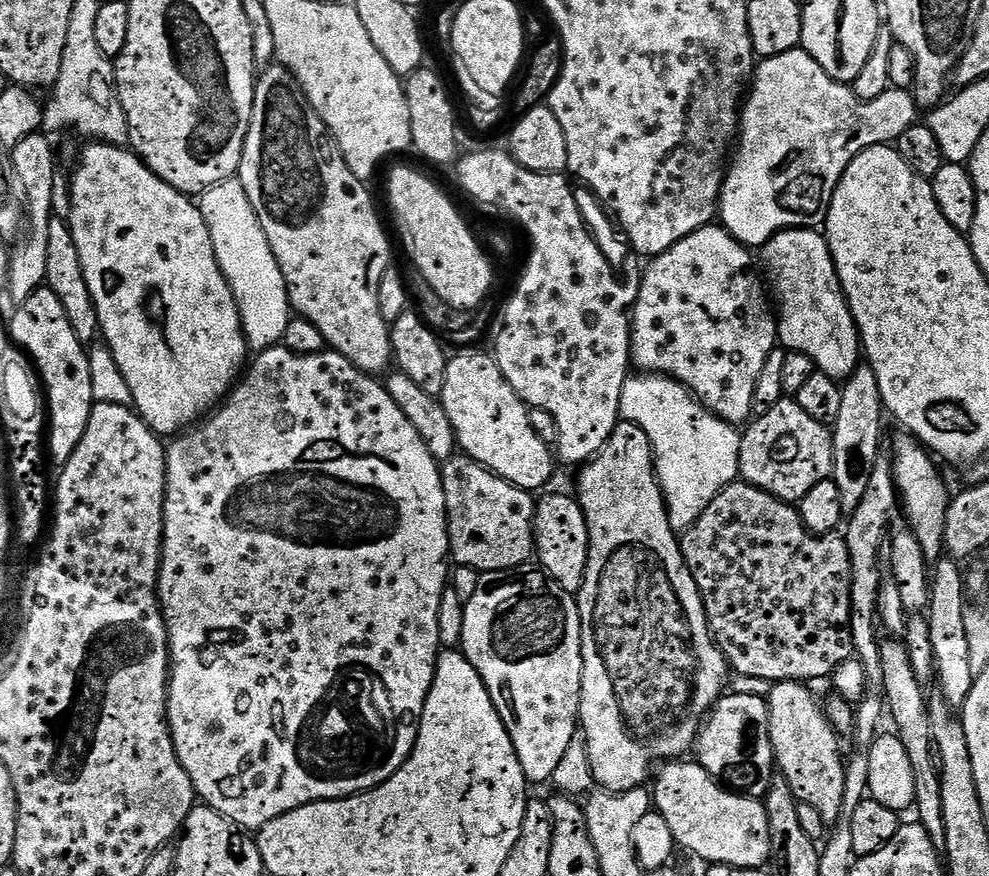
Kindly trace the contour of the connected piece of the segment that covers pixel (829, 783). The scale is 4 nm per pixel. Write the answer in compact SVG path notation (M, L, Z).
M785 680L773 683L771 688L772 693L767 693L766 699L775 767L779 775L780 772L784 775L783 783L795 794L797 801L811 806L825 826L833 826L842 813L846 789L846 760L840 757L841 737L828 721L822 704L812 697L807 683Z

